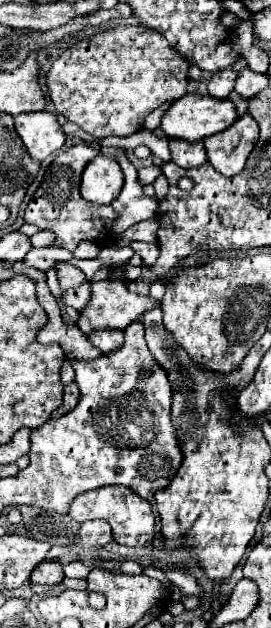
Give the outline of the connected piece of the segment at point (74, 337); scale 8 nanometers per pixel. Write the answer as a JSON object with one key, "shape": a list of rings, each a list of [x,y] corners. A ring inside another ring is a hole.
{"shape":[[[29,266],[27,276],[35,278],[35,282],[37,282],[37,300],[49,316],[49,324],[39,332],[39,342],[57,342],[63,348],[68,359],[95,360],[95,358],[99,358],[101,352],[91,342],[87,342],[87,336],[83,336],[83,332],[77,325],[63,324],[61,308],[59,308],[55,296],[47,288],[45,272]]]}

